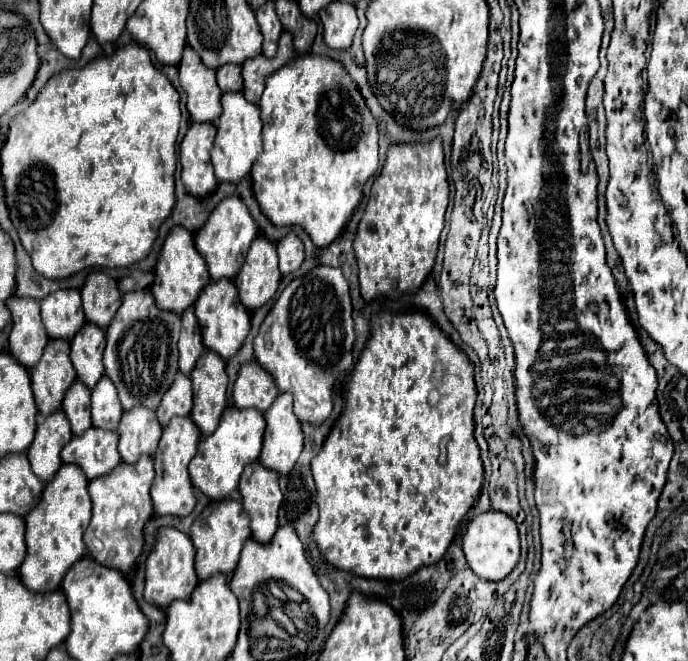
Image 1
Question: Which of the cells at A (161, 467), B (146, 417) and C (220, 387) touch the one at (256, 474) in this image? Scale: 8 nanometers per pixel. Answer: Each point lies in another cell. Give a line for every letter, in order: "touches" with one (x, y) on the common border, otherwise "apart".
A: apart
B: apart
C: apart

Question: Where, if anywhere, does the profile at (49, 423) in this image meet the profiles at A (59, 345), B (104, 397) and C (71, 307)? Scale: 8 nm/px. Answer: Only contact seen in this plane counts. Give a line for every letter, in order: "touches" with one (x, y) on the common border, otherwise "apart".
A: touches (50, 413)
B: apart
C: apart

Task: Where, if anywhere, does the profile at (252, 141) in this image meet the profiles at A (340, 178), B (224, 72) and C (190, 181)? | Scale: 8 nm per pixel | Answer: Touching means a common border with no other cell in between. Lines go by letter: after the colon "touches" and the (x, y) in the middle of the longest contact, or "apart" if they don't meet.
A: touches (261, 137)
B: touches (232, 91)
C: touches (210, 154)

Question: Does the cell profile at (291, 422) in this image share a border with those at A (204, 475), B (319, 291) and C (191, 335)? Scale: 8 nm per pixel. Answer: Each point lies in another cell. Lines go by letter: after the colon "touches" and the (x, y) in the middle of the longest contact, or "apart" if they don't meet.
A: touches (263, 435)
B: touches (292, 404)
C: apart

